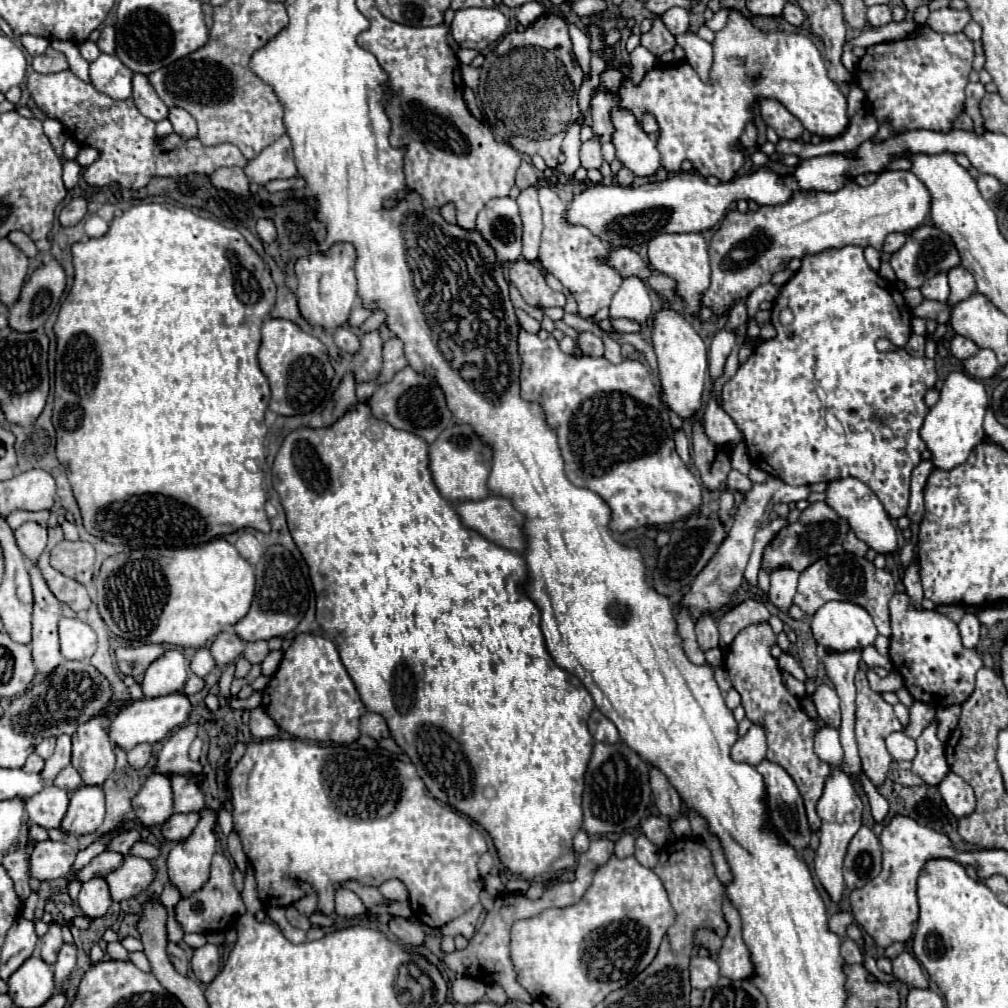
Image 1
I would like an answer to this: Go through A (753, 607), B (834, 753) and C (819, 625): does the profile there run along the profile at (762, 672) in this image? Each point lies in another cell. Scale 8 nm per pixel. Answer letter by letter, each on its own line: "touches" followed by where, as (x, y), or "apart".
A: touches (743, 629)
B: touches (814, 750)
C: apart

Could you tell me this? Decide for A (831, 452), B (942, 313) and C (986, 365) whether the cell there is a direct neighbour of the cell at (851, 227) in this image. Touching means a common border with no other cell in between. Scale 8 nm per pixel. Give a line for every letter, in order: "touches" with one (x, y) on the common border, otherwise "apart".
A: touches (833, 248)
B: apart
C: apart

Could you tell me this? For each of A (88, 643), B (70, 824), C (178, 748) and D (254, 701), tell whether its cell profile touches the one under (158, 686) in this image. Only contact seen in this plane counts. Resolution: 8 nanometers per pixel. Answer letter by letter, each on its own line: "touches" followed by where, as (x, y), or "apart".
A: apart
B: apart
C: apart
D: apart

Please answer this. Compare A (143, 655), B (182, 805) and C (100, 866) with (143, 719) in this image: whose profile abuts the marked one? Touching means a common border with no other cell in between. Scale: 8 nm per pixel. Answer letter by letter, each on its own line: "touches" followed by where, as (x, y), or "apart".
A: apart
B: apart
C: apart

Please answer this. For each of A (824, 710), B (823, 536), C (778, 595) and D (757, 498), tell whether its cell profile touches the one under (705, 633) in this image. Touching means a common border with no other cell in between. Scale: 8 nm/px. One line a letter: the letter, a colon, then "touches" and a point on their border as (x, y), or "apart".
A: apart
B: apart
C: apart
D: touches (702, 615)

